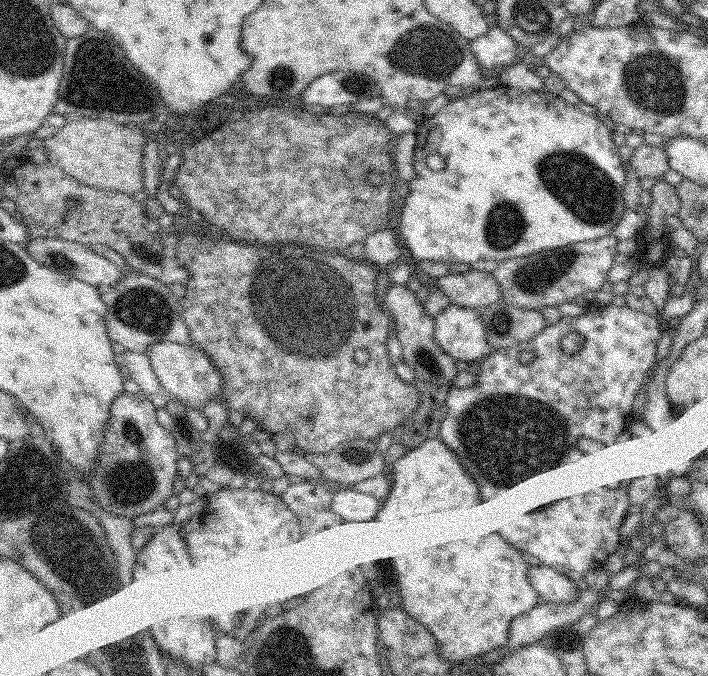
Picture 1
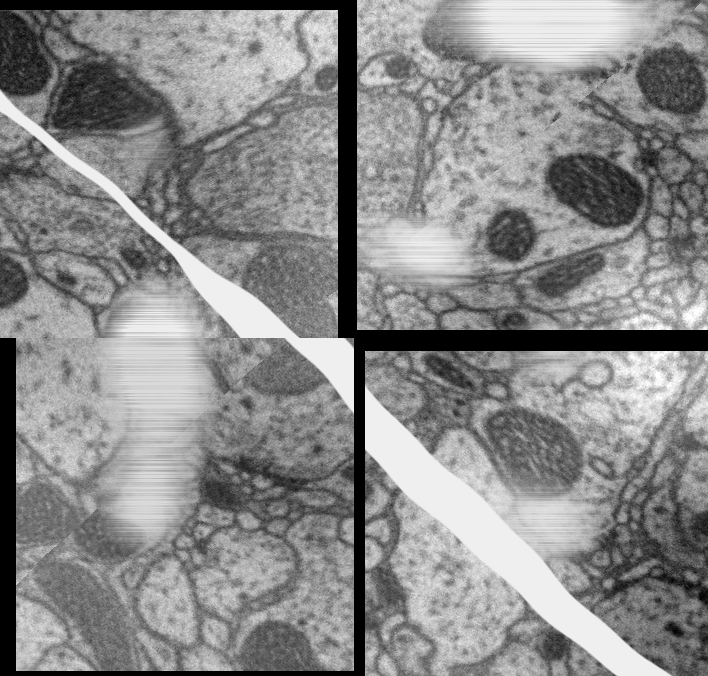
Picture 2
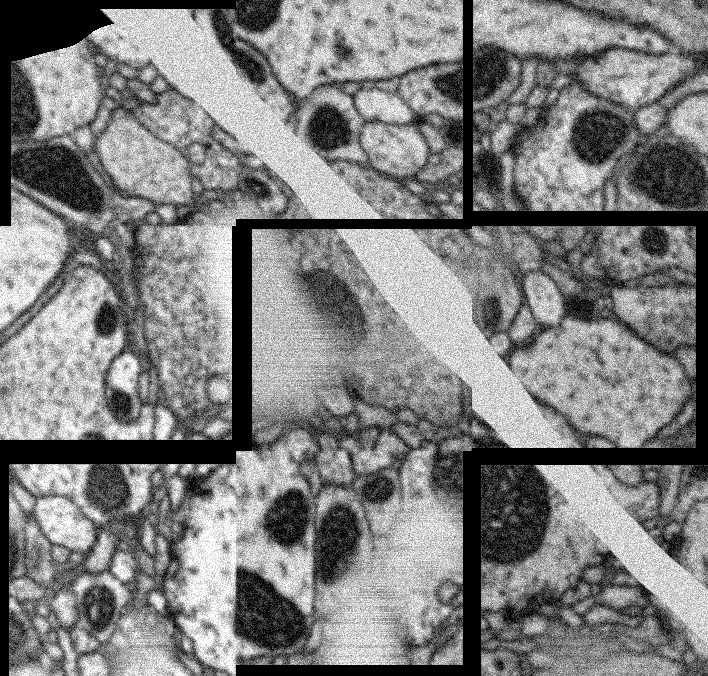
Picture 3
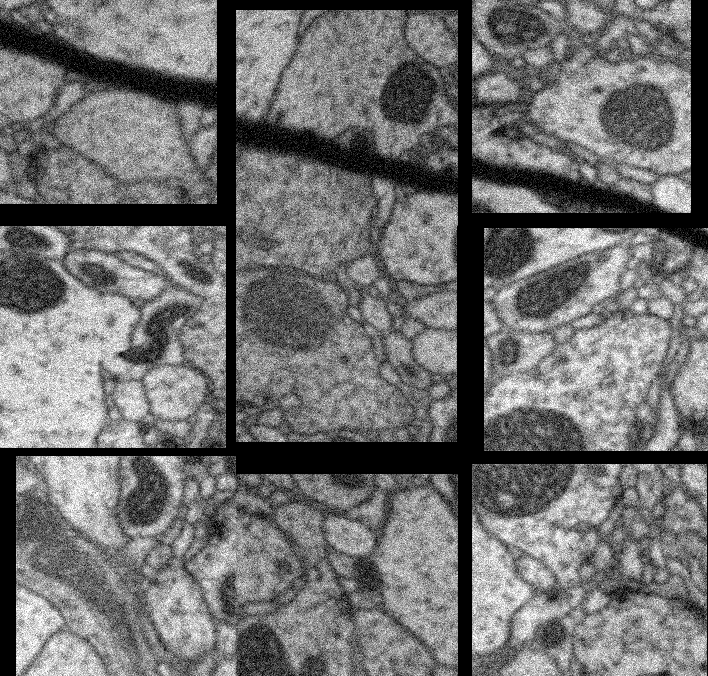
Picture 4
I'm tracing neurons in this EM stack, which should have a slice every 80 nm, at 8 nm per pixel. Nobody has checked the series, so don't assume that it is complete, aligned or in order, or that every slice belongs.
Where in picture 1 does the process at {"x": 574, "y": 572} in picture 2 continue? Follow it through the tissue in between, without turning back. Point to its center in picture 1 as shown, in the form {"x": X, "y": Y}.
{"x": 554, "y": 587}

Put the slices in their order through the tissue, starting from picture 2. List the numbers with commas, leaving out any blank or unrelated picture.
2, 1, 4, 3

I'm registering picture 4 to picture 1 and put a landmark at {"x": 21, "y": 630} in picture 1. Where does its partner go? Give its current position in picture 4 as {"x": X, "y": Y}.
{"x": 29, "y": 634}

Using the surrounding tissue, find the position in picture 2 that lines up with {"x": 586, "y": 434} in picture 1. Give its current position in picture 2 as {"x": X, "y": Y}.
{"x": 603, "y": 461}

